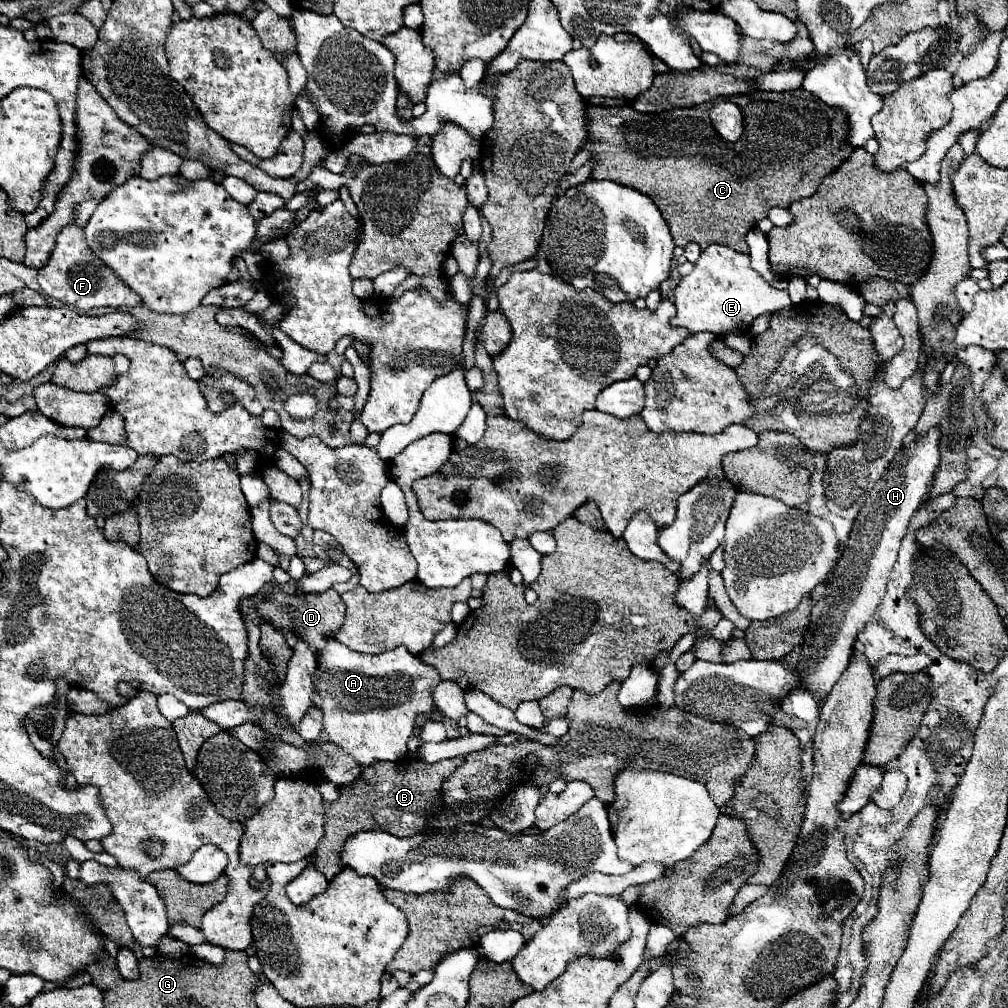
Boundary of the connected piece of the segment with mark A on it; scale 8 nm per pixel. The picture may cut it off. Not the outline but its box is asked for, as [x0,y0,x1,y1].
[314,638,442,766]

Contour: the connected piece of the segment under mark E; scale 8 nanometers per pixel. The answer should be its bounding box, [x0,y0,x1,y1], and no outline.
[674,244,792,336]

